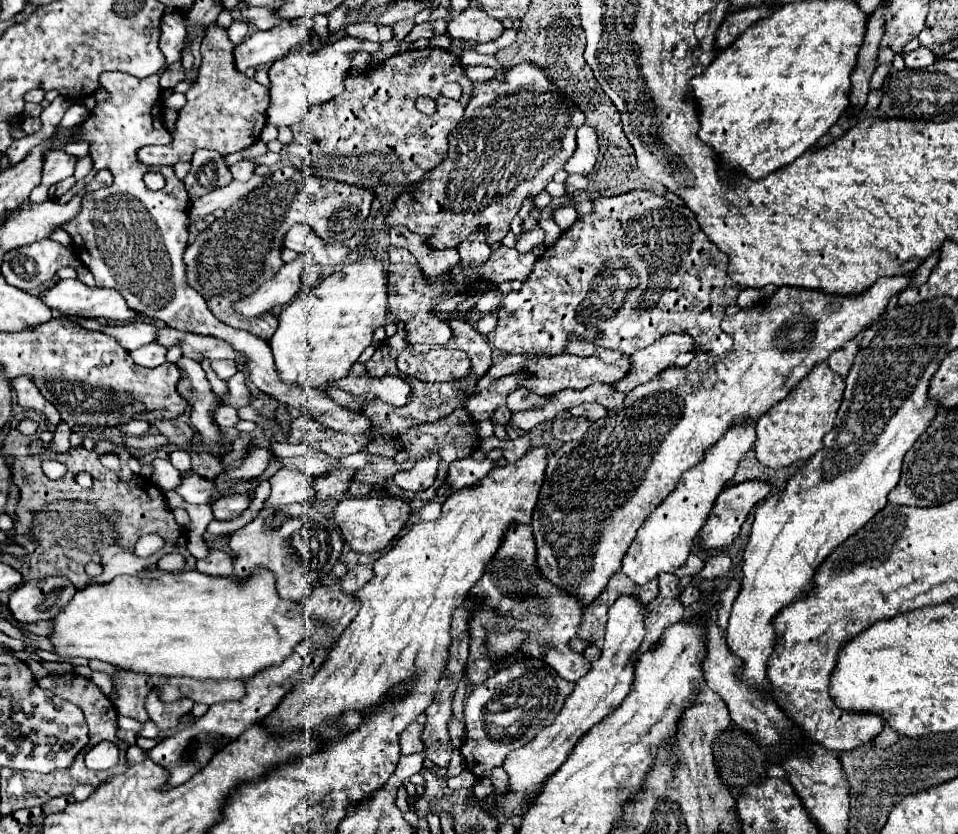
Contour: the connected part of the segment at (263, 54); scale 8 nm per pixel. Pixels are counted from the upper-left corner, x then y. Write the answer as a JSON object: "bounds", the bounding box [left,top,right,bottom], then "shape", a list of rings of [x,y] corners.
{"bounds":[234,18,312,72],"shape":[[[296,18],[294,22],[282,22],[268,32],[254,32],[234,48],[236,70],[246,72],[248,68],[268,66],[274,60],[284,58],[292,48],[300,46],[310,36],[312,28],[312,18]]]}

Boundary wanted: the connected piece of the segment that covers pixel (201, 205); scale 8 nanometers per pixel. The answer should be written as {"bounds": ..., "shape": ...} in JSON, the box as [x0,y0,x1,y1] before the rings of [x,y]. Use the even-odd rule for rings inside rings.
{"bounds":[190,174,268,220],"shape":[[[254,174],[248,182],[236,182],[234,180],[228,186],[224,186],[220,190],[212,190],[210,194],[194,200],[192,208],[190,208],[190,220],[198,220],[206,214],[212,214],[218,208],[228,210],[228,206],[234,206],[240,198],[244,198],[244,194],[250,194],[256,186],[260,186],[260,182],[264,182],[264,178],[268,178],[268,176]]]}

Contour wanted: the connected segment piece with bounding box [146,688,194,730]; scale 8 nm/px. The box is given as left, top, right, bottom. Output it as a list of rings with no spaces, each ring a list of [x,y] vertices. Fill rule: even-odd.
[[[156,688],[150,690],[148,698],[146,698],[146,710],[150,720],[156,722],[156,726],[160,730],[170,730],[174,728],[178,722],[178,718],[186,712],[190,712],[194,706],[192,700],[184,698],[180,702],[160,702],[160,694],[156,694]]]

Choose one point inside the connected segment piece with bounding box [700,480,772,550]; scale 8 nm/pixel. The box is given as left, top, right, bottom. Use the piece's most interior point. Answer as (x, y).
(732, 506)

